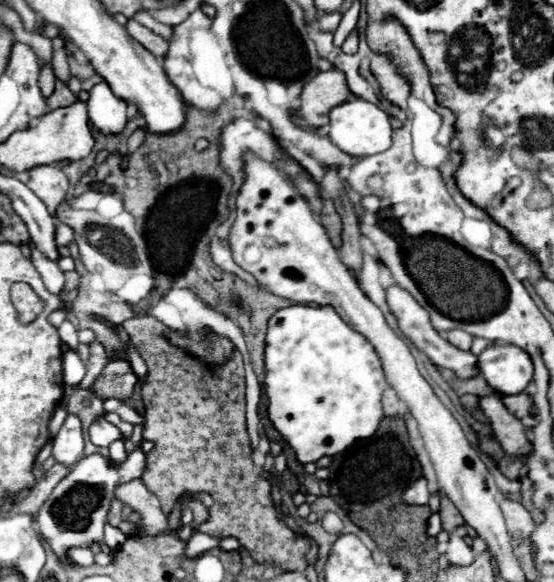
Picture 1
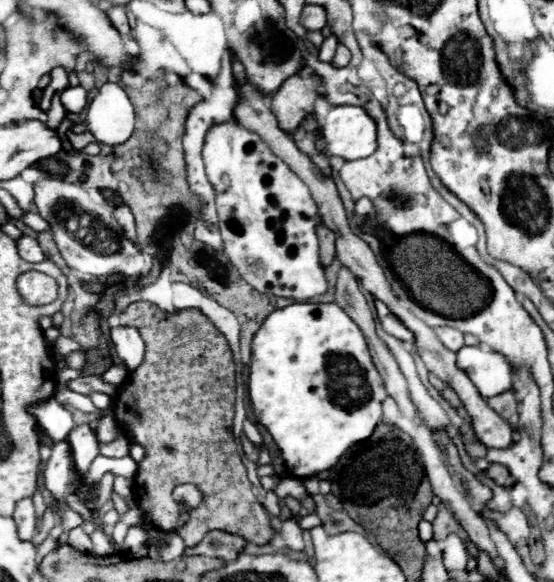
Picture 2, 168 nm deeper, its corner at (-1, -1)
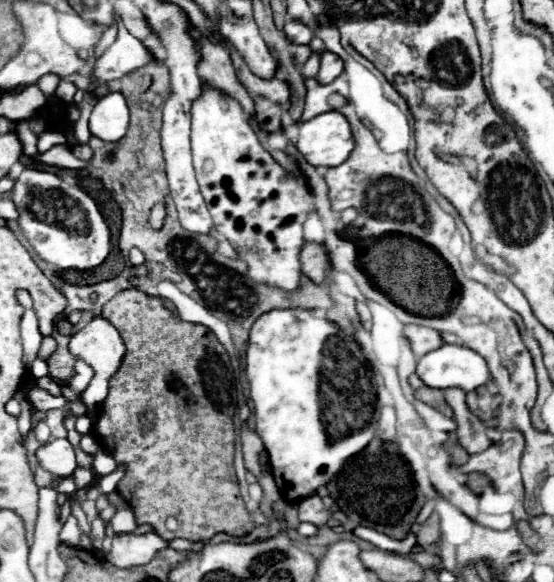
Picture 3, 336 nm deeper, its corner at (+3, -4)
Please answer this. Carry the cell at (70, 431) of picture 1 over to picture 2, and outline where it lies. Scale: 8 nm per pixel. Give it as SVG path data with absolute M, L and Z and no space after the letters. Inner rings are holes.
M60 441L52 447L52 457L46 463L44 469L46 489L54 497L54 501L62 501L70 493L70 485L76 479L76 473L72 469L72 457L66 441Z

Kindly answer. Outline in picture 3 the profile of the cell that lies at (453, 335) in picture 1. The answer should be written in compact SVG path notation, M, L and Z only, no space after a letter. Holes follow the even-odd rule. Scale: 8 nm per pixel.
M404 326L404 336L410 340L412 352L416 356L424 356L432 350L438 350L444 346L444 338L438 330L434 328L426 328L426 326Z

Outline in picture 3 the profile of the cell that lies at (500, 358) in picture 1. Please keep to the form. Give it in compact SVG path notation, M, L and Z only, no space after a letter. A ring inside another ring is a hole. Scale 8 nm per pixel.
M444 344L444 348L422 356L416 374L430 388L458 386L466 392L488 384L492 378L486 360L478 352L454 344Z

